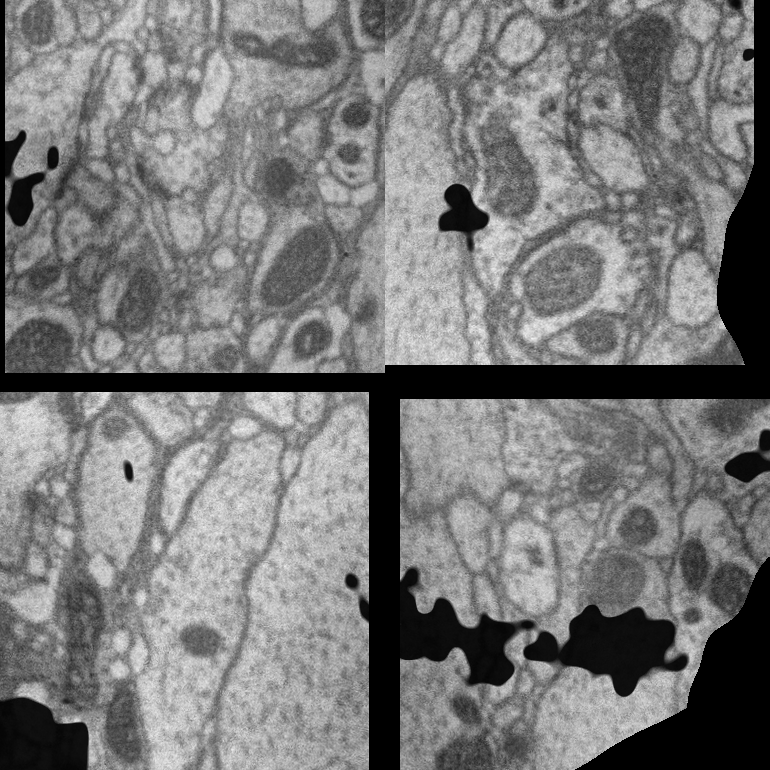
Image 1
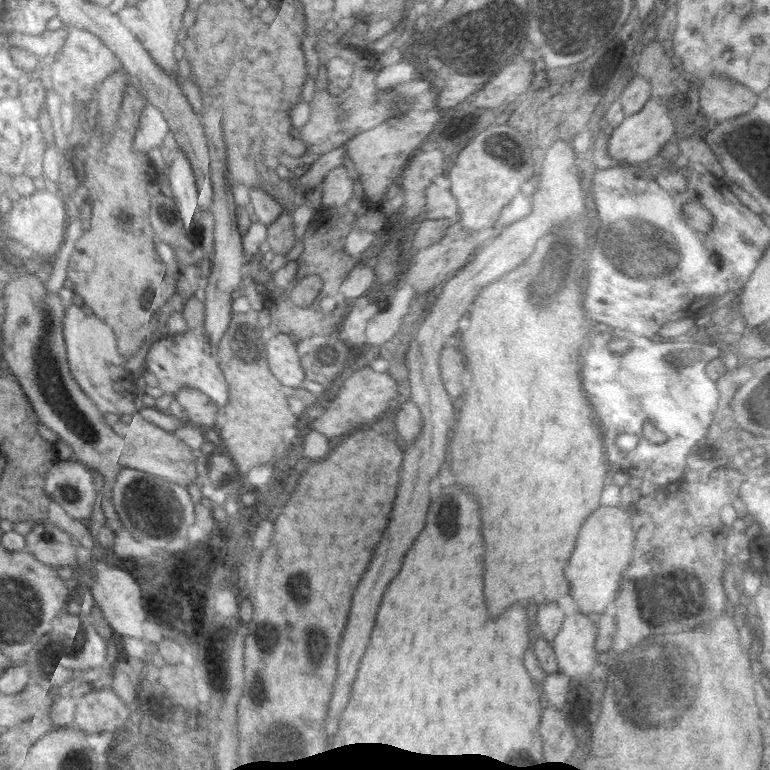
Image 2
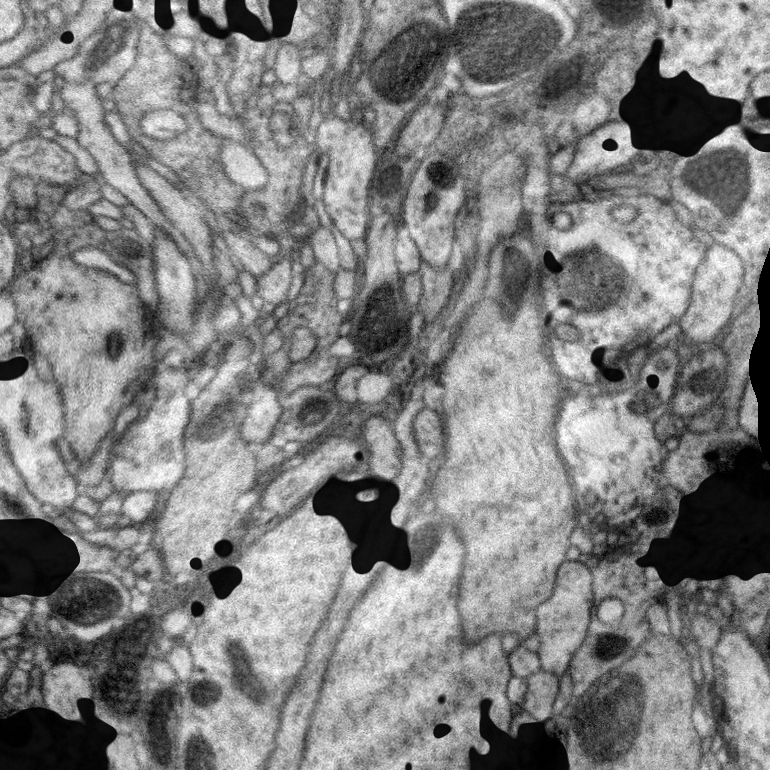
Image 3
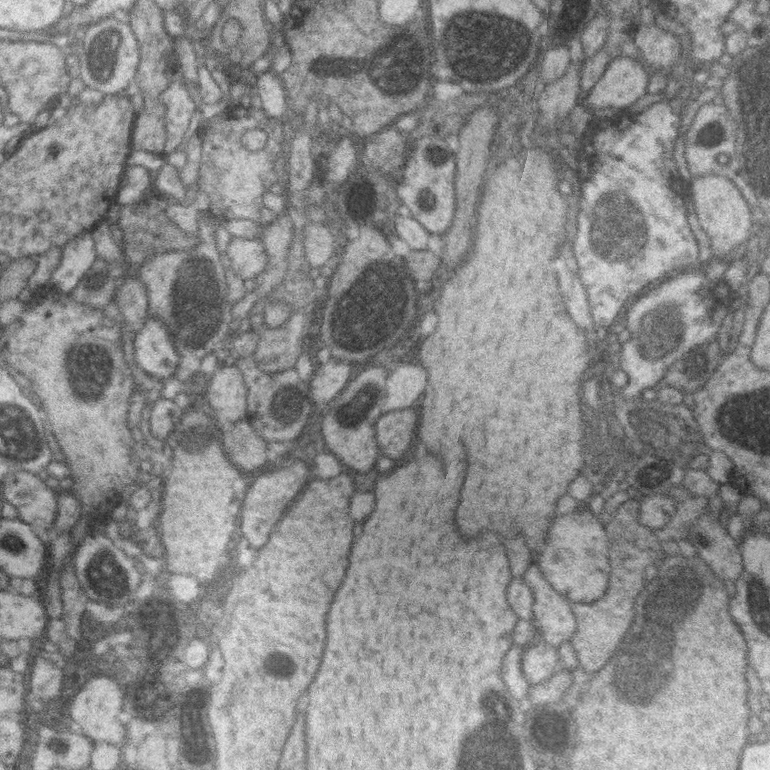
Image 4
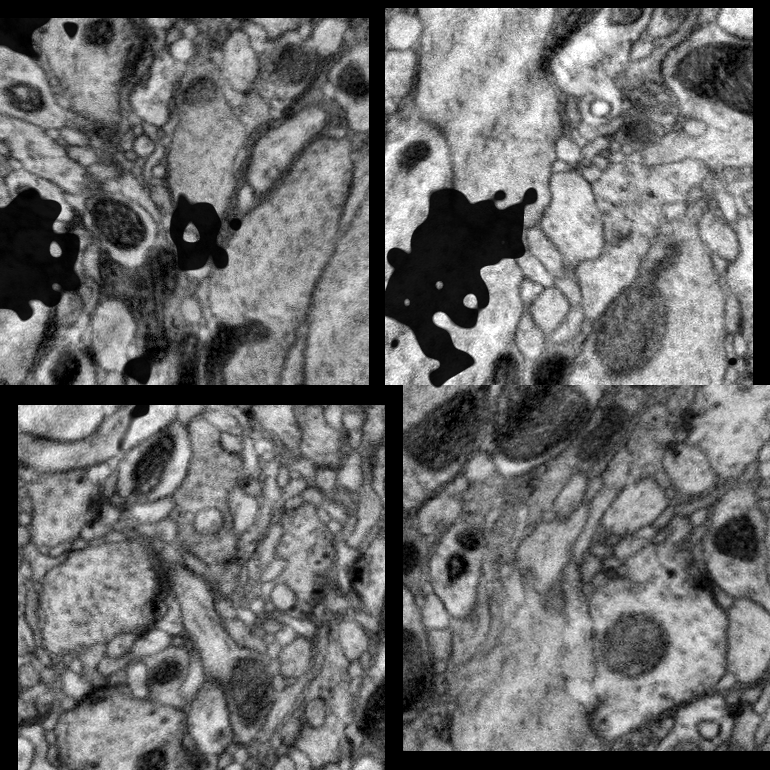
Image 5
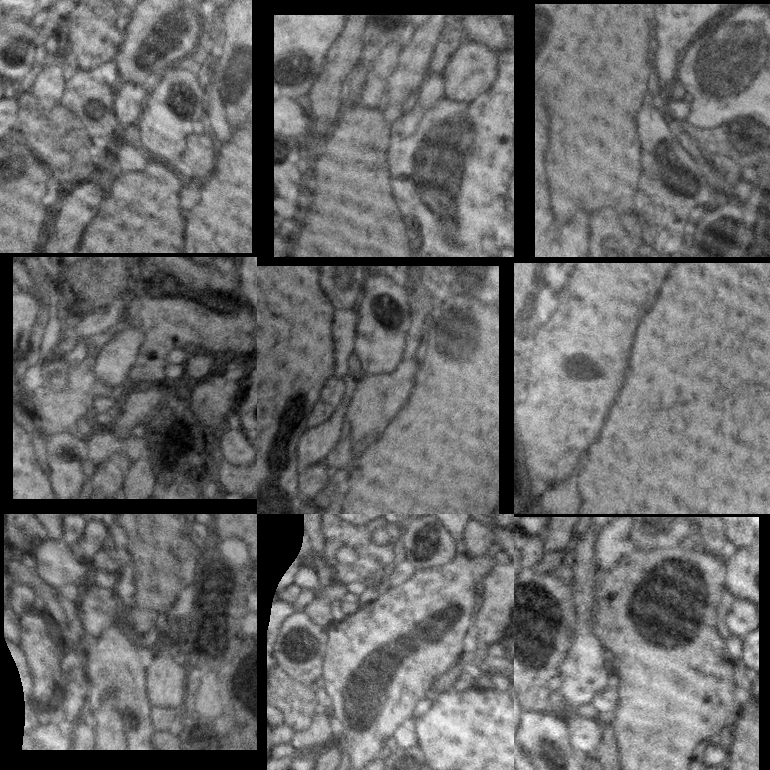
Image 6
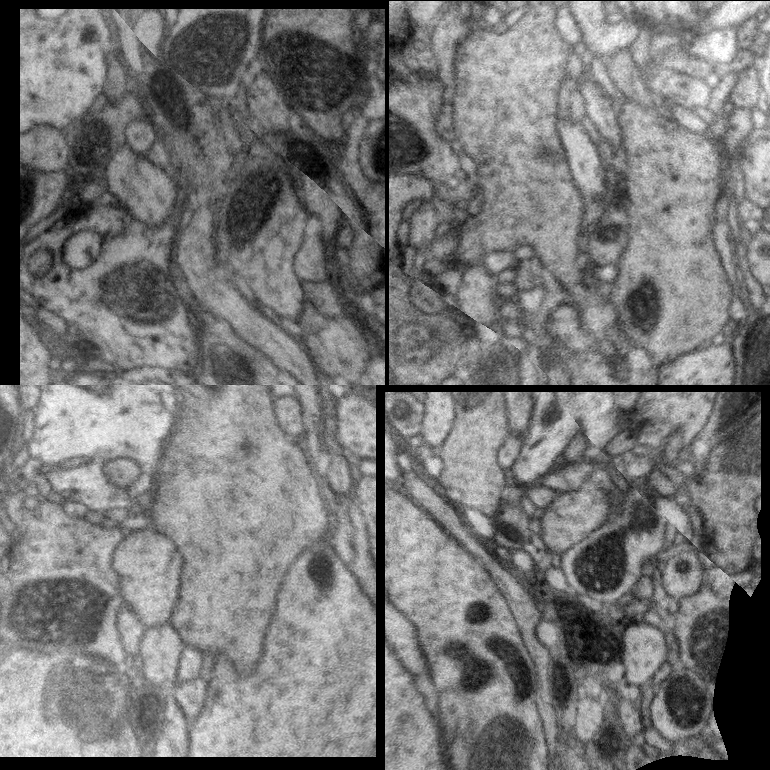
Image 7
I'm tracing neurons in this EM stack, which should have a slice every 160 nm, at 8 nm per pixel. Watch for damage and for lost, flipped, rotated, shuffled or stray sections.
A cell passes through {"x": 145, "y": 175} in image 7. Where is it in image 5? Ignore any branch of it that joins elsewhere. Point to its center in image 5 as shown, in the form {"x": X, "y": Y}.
{"x": 639, "y": 504}

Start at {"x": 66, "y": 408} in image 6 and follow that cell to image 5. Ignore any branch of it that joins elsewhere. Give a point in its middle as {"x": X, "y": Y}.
{"x": 309, "y": 546}

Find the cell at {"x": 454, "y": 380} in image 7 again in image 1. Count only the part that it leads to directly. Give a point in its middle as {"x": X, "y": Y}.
{"x": 170, "y": 346}

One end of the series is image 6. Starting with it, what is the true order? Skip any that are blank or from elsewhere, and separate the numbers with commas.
6, 1, 4, 5, 3, 2, 7

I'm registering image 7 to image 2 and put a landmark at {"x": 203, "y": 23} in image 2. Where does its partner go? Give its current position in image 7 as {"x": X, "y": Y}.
{"x": 557, "y": 48}

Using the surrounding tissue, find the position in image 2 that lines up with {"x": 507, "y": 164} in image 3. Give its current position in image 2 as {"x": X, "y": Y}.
{"x": 571, "y": 134}

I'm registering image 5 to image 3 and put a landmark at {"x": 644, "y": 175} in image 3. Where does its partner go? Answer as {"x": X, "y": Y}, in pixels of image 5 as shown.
{"x": 666, "y": 544}

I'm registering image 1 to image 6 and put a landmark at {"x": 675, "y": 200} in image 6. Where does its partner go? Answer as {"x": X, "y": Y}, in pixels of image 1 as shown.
{"x": 540, "y": 450}

